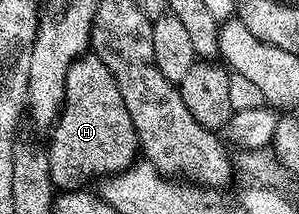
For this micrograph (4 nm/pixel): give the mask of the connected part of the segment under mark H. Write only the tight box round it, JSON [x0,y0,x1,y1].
[49,55,139,191]

